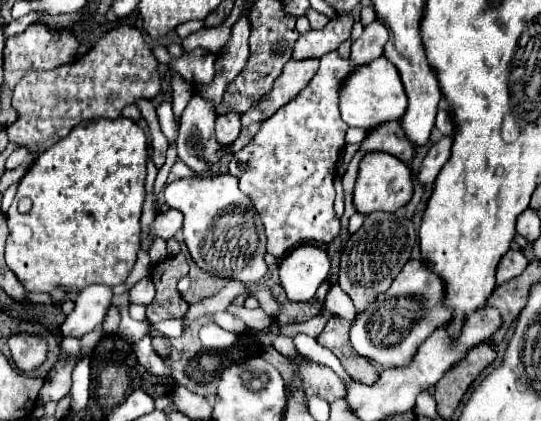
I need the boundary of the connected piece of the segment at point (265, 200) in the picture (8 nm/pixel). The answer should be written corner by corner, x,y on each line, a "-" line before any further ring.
337,52
325,54
321,58
319,72
309,86
293,102
285,104
271,118
267,118
255,138
245,148
235,152
229,162
229,172
239,178
241,192
251,198
251,204
261,216
267,232
267,252
271,252
275,258
283,258
289,250
301,244
329,244
339,234
339,220
333,216
333,178
339,154
345,146
345,132
349,128
339,114
339,92
353,68
355,66

